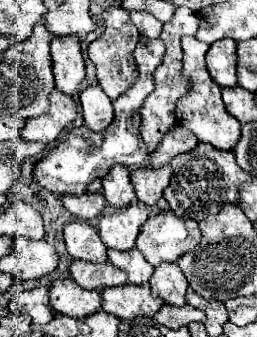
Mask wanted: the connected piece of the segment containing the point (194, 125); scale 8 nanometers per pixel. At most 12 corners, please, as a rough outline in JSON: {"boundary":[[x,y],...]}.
{"boundary":[[184,36],[190,90],[176,120],[200,142],[232,150],[240,122],[204,66],[208,44]]}

